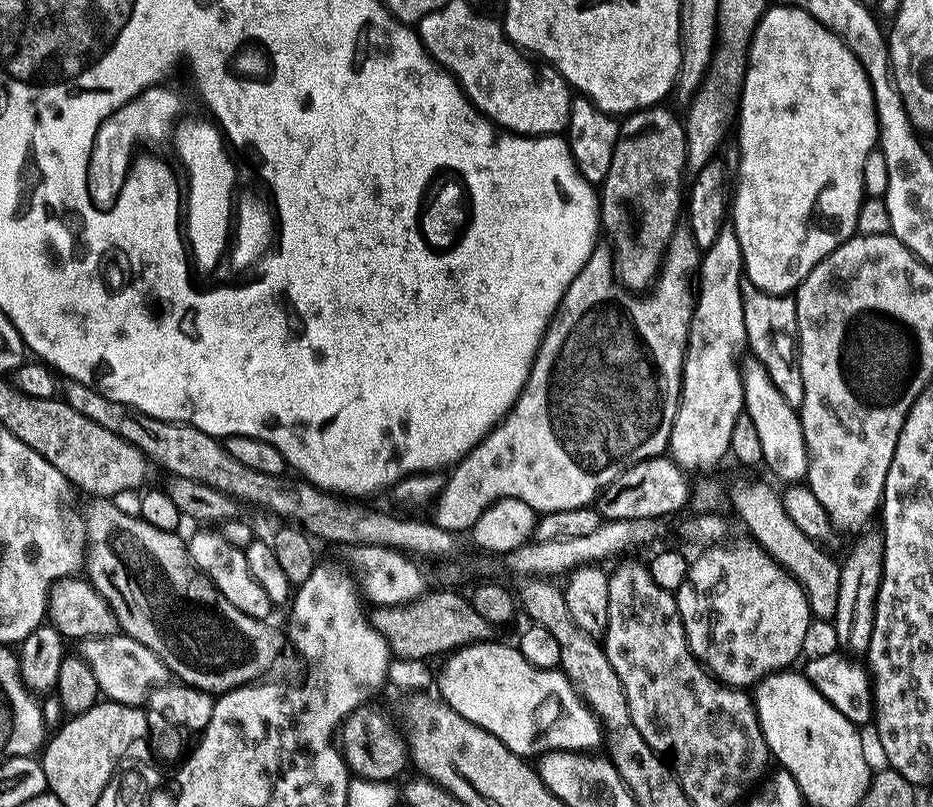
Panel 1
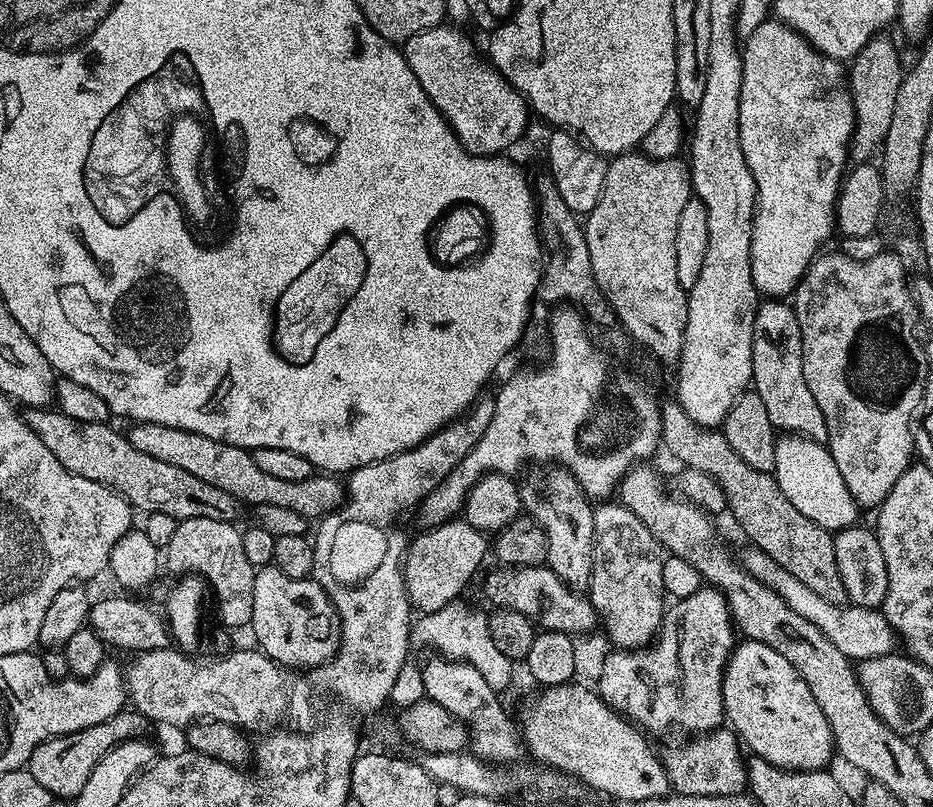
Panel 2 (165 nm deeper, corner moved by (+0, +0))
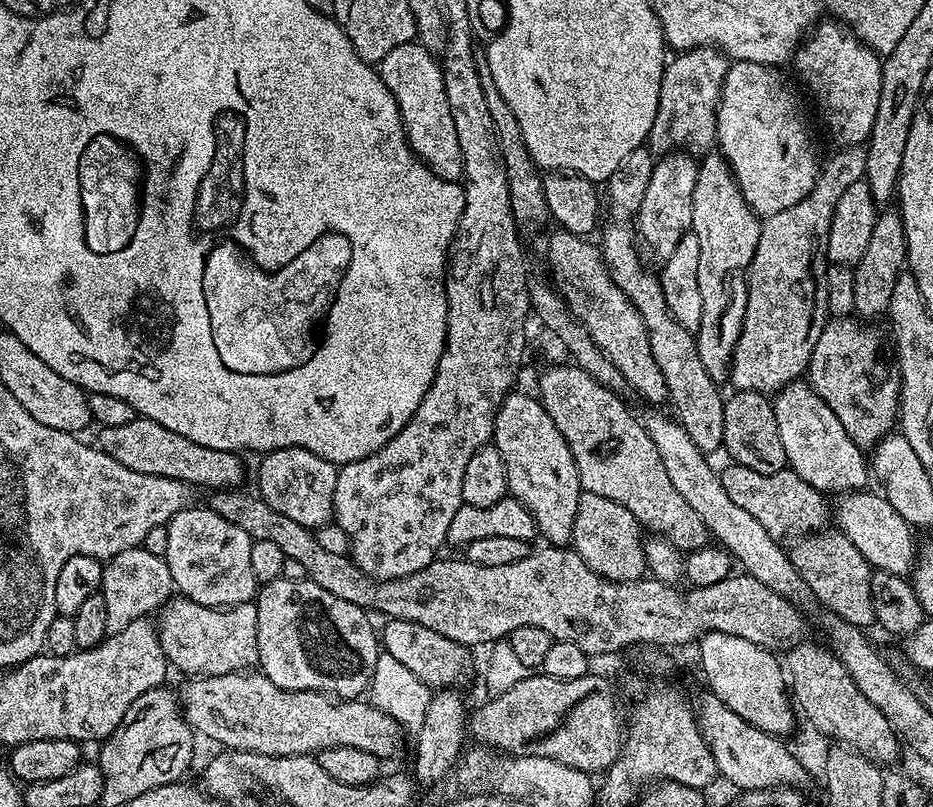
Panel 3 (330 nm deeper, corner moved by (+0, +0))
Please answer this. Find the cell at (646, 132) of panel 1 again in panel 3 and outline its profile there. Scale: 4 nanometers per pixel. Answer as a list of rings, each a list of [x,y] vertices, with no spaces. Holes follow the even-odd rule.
[[[624,224],[610,225],[604,232],[604,241],[599,241],[598,247],[604,254],[604,261],[614,282],[622,294],[630,298],[644,320],[650,338],[650,352],[654,354],[654,362],[658,362],[658,370],[662,370],[662,378],[666,378],[668,400],[672,404],[671,411],[675,420],[680,423],[682,430],[686,430],[686,434],[690,434],[698,450],[705,454],[719,453],[724,447],[726,430],[725,397],[720,396],[721,385],[712,380],[710,374],[706,374],[706,366],[702,366],[702,358],[698,355],[695,335],[670,314],[662,294],[659,275],[644,269],[640,261],[642,252],[633,229]]]

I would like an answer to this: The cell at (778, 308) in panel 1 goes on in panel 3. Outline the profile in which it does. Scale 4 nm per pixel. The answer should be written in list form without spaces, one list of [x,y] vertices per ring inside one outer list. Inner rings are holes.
[[[807,379],[790,382],[775,393],[772,409],[774,418],[778,418],[778,434],[786,450],[788,468],[798,474],[802,482],[825,494],[847,494],[869,487],[870,464],[865,453],[854,442],[854,438],[846,434],[842,422],[838,422],[838,414],[826,406]]]

